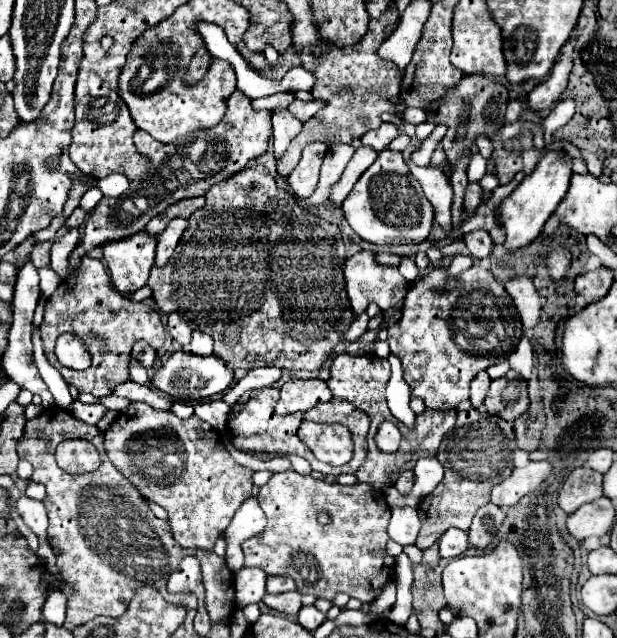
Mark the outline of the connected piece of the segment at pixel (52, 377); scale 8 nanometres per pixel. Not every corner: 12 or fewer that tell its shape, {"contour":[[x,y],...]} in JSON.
{"contour":[[32,328],[34,362],[56,404],[72,402],[62,374],[46,360],[40,328]]}

